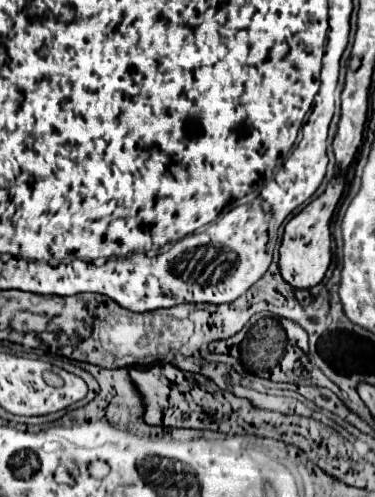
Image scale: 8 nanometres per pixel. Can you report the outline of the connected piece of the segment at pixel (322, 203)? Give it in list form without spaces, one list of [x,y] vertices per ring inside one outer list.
[[[331,180],[327,190],[285,226],[283,242],[279,248],[279,270],[285,282],[289,282],[293,288],[311,288],[325,278],[325,272],[331,266],[331,218],[344,188],[342,181]]]

